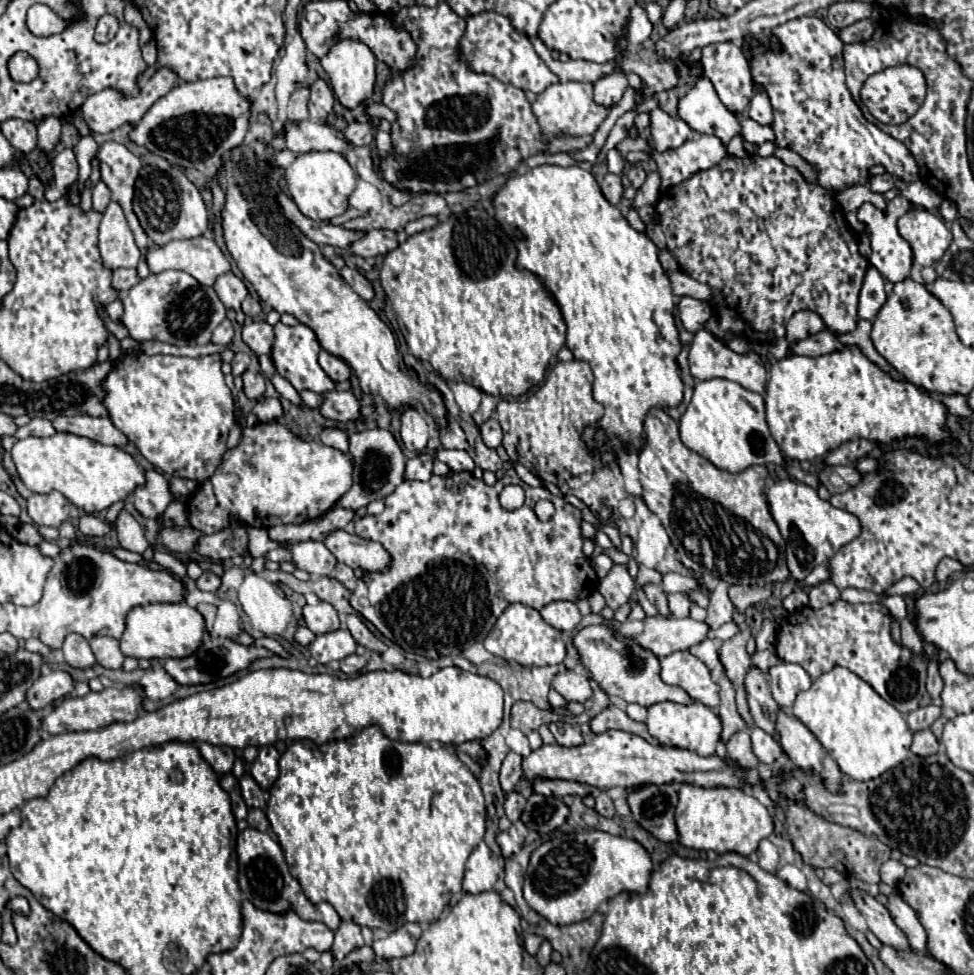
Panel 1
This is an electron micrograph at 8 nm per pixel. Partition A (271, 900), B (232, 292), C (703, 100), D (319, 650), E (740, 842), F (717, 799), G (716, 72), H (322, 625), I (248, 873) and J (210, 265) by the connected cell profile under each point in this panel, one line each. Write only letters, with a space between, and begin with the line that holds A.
A I
B
C
D
E F
G
H
J

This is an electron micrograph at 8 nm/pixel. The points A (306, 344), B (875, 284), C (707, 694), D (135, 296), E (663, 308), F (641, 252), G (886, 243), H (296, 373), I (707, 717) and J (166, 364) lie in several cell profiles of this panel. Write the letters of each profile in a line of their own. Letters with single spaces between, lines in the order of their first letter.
A H
B
C
D
E F
G
I
J

